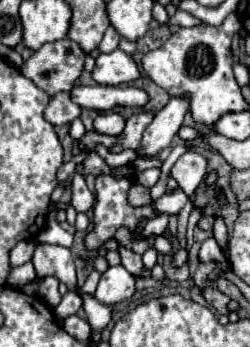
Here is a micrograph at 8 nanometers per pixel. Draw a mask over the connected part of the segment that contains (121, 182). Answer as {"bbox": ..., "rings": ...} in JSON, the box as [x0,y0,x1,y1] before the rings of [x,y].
{"bbox":[85,174,157,252],"rings":[[[99,174],[95,176],[95,190],[97,190],[97,196],[95,196],[95,208],[93,208],[93,228],[87,232],[85,236],[85,248],[89,252],[95,252],[99,250],[107,240],[115,238],[115,232],[125,226],[129,230],[135,230],[139,226],[141,220],[151,220],[151,218],[157,218],[157,212],[151,204],[147,206],[131,206],[127,196],[129,196],[129,188],[133,184],[133,178],[131,176],[123,176],[123,178],[115,178],[113,174]]]}

